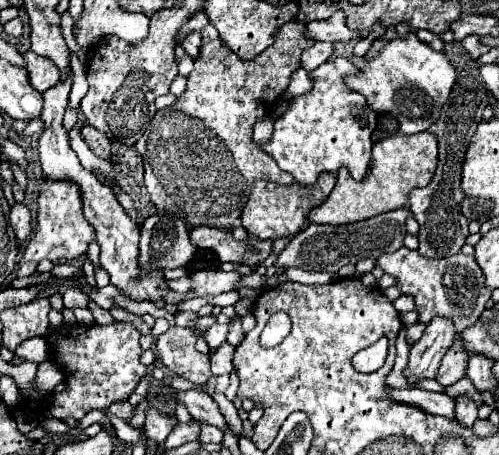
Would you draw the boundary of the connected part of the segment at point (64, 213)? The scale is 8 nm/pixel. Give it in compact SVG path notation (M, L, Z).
M44 178L40 186L40 196L38 196L38 214L36 214L36 228L32 232L32 238L26 244L26 250L18 262L16 274L20 278L30 276L40 260L78 260L88 252L88 244L96 240L96 232L92 224L84 218L82 214L82 194L76 182L72 180L48 180Z

